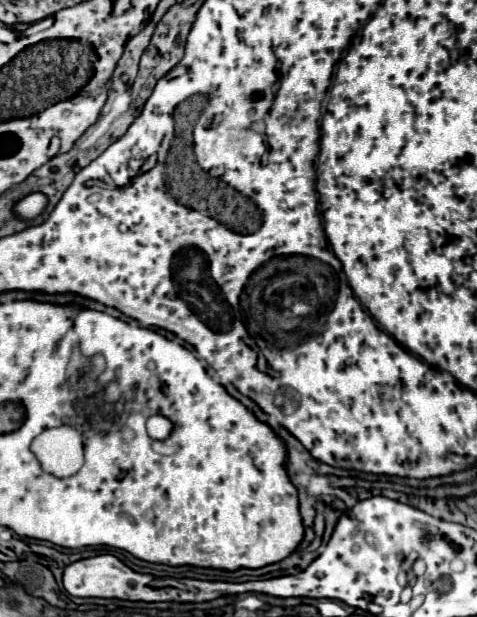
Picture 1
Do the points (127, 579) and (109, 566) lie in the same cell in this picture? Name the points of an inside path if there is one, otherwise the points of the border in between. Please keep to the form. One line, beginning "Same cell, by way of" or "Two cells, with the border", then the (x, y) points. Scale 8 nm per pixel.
Same cell, by way of (114, 572)

